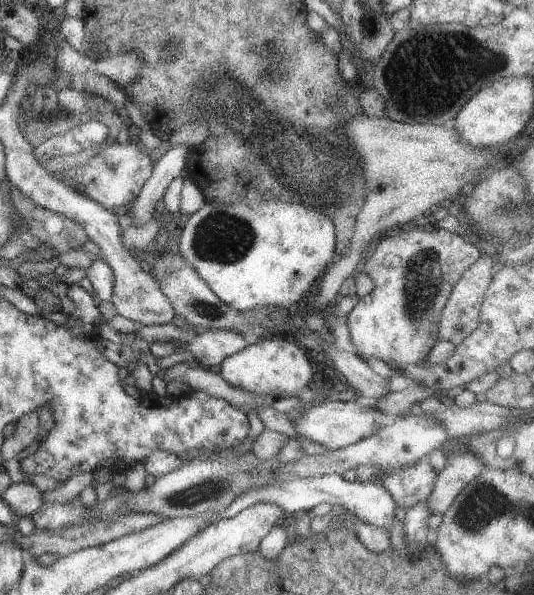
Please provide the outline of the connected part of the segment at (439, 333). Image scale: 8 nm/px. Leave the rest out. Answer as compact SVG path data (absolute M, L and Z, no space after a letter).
M481 252L479 260L475 261L459 277L455 285L453 285L451 294L448 296L445 306L439 313L439 319L437 319L437 331L435 331L436 342L447 341L453 345L457 345L478 325L477 315L479 314L479 303L483 300L483 293L485 293L485 289L487 289L487 285L493 275L491 273L493 263L488 254Z

